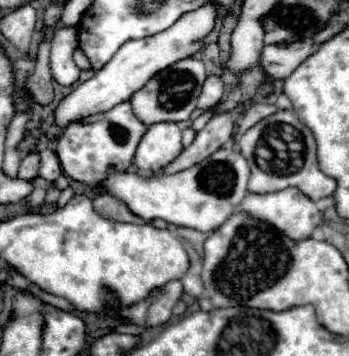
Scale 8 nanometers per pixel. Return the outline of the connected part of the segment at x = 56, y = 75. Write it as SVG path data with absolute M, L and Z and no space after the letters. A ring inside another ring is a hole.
M76 28L54 30L52 50L50 50L50 70L52 70L52 78L62 86L74 84L80 76L80 70L72 60L72 54L76 48L78 48Z

